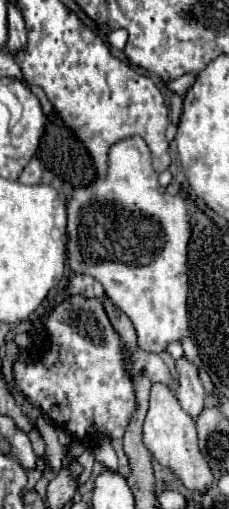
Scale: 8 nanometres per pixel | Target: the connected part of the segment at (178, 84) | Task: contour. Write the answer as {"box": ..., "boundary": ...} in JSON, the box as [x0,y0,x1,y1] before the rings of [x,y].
{"box":[168,75,194,97],"boundary":[[[182,75],[182,77],[174,79],[174,81],[170,81],[170,83],[168,83],[168,89],[170,89],[172,93],[184,97],[184,93],[188,91],[188,87],[190,87],[192,83],[194,83],[194,77],[192,77],[192,75]]]}

